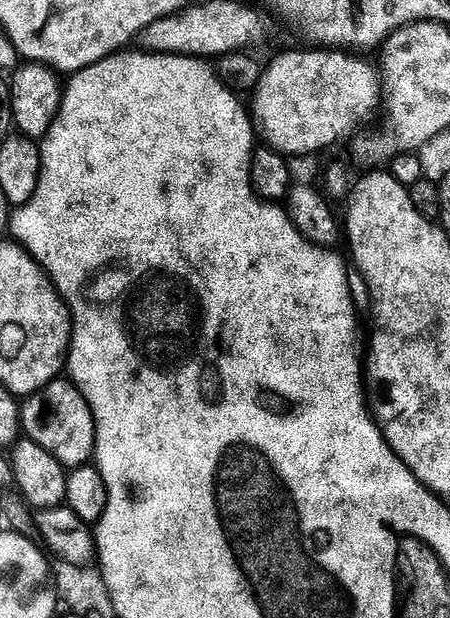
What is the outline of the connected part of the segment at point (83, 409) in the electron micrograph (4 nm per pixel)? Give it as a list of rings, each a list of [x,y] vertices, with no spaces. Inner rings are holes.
[[[68,380],[51,382],[37,394],[31,395],[27,402],[22,410],[22,430],[29,439],[38,440],[40,446],[53,454],[65,468],[79,468],[93,461],[96,421],[87,400],[75,384]]]

